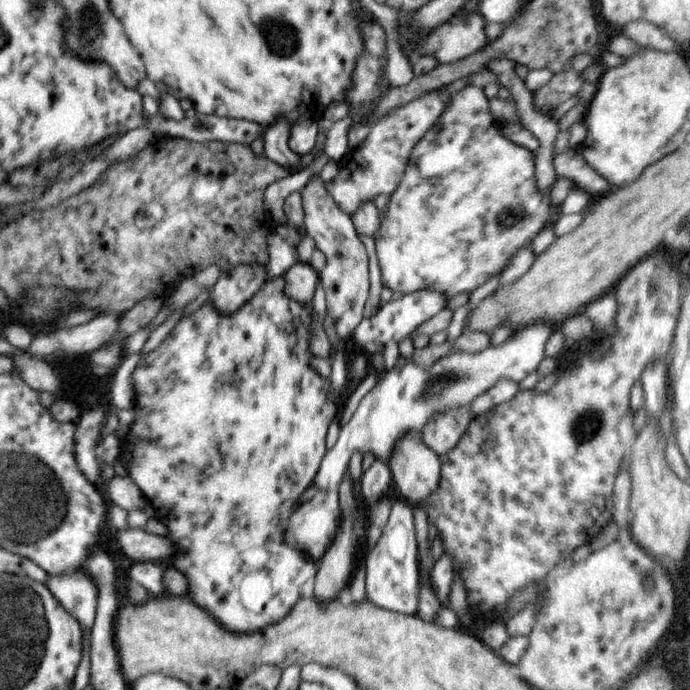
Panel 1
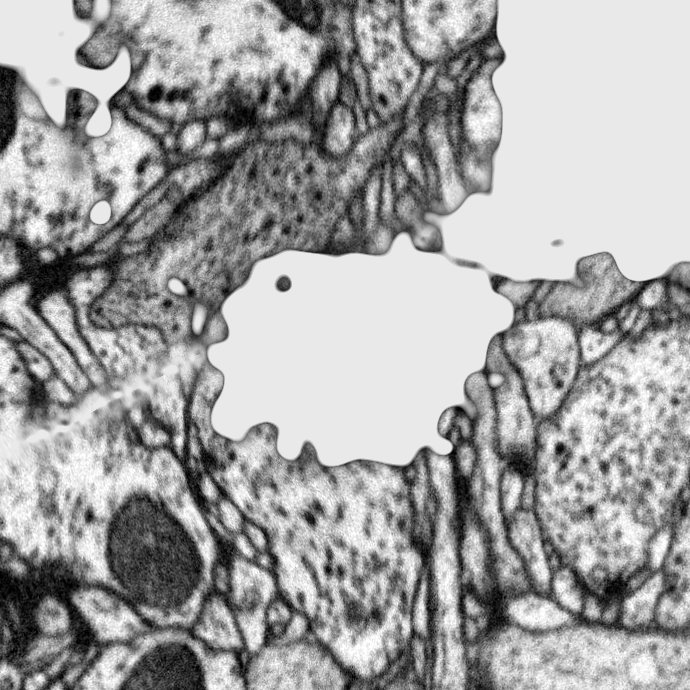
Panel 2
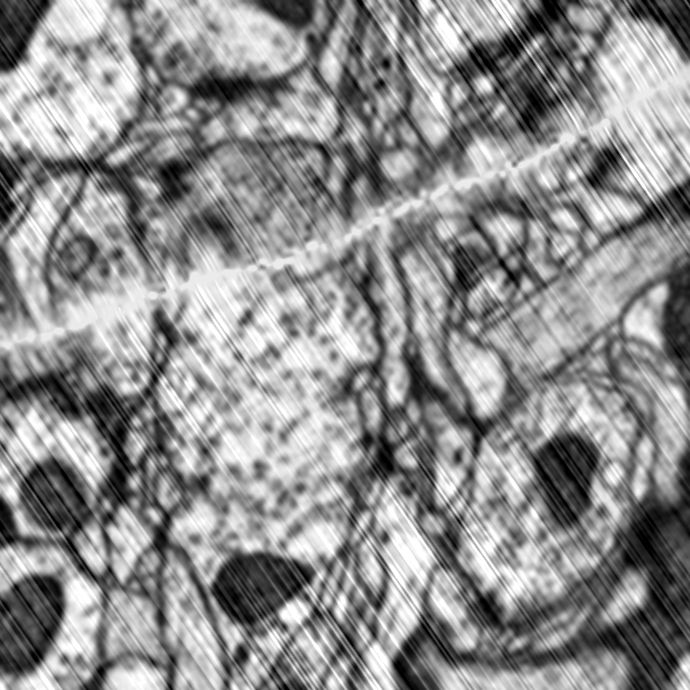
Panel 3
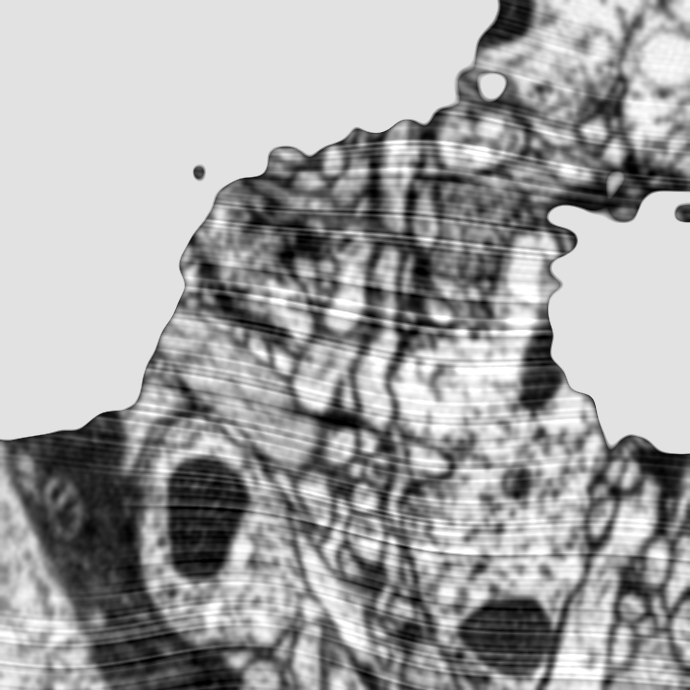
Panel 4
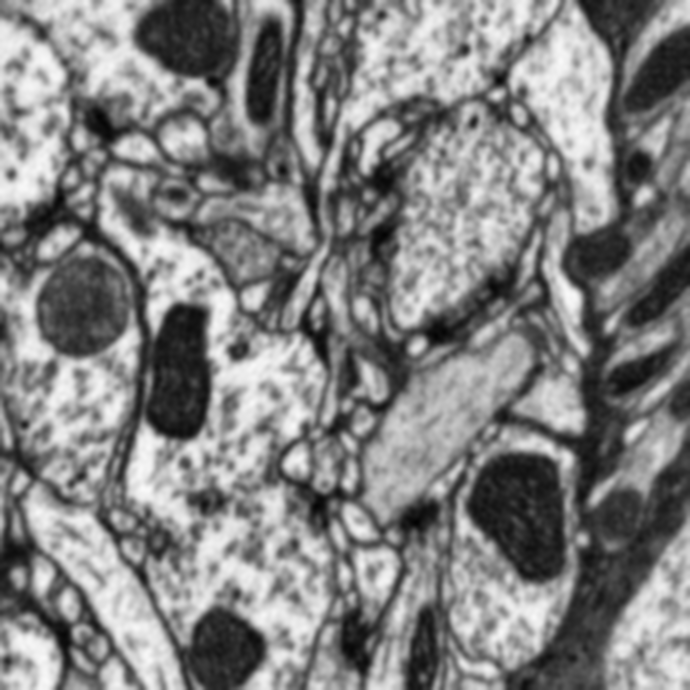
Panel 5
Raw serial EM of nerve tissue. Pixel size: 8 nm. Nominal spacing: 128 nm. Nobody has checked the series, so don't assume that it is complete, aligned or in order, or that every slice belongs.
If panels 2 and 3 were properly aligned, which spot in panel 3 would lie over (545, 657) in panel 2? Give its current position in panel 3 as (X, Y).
(443, 665)

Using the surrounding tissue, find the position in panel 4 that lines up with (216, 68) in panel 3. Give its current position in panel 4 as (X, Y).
(537, 106)

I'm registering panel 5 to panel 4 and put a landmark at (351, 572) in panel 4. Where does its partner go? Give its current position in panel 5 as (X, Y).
(395, 582)

